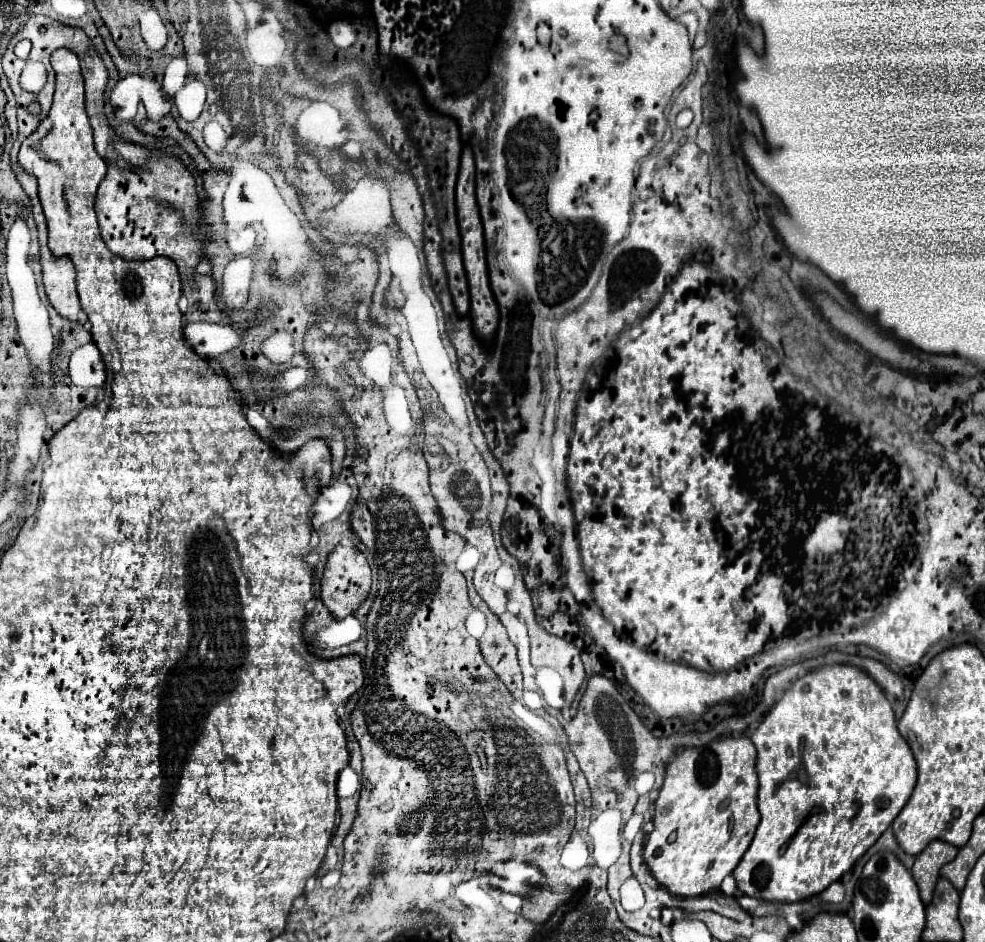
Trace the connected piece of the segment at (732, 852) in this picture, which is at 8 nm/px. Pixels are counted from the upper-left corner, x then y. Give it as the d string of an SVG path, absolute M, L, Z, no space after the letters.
M750 738L714 740L704 748L684 748L666 768L666 778L654 806L654 830L644 844L644 862L652 876L670 894L680 898L694 898L714 892L720 882L734 872L742 860L754 830L760 820L756 806L758 776L756 776L756 748Z

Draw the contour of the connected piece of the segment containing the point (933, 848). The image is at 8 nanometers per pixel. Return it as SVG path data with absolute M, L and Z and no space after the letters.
M936 840L924 848L924 854L920 852L916 856L916 862L912 866L912 876L918 884L918 890L920 890L924 904L930 904L930 900L932 900L934 886L940 878L940 868L944 864L948 864L952 858L956 858L956 854L958 854L956 846L942 842L942 840Z

